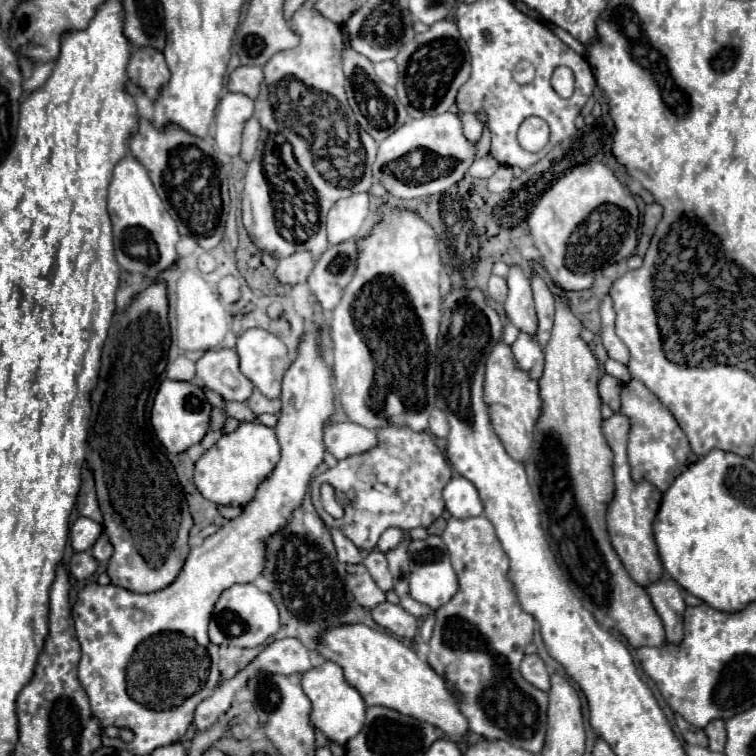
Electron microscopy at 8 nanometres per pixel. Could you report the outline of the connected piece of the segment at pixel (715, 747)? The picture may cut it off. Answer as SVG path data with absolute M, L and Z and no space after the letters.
M715 719L705 727L705 733L709 737L709 751L723 753L723 745L725 745L725 739L727 739L727 733L725 733L723 725L725 723L721 719Z

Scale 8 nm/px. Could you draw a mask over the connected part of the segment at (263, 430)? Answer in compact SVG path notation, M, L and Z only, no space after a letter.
M241 423L237 431L223 435L195 463L195 485L203 497L217 505L245 507L257 493L257 487L273 473L279 461L279 443L275 431L257 423Z

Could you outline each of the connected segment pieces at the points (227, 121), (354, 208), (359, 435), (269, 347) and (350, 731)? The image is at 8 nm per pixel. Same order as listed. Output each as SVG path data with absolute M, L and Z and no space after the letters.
M227 93L215 115L215 143L223 155L239 155L245 123L253 117L253 99L241 93Z
M357 193L335 203L327 215L327 235L329 245L355 239L369 217L369 195Z
M351 421L345 423L327 423L323 429L325 449L335 459L345 459L349 455L365 453L377 445L375 431L355 425Z
M249 329L237 339L237 353L239 353L239 359L241 359L243 375L247 375L253 381L253 391L259 389L265 397L281 401L281 381L283 381L285 371L291 365L291 357L289 357L285 343L277 335L273 335L265 329Z
M325 661L323 665L313 667L311 671L303 673L301 687L313 703L313 711L311 711L311 719L309 719L311 725L315 729L319 729L329 741L345 745L365 725L365 709L367 709L365 701L363 701L363 697L359 695L359 691L355 687L345 683L343 669L337 663Z

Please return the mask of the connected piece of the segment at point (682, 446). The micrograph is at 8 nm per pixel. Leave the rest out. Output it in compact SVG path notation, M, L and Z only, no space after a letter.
M631 379L621 389L621 413L631 419L629 433L629 465L631 475L639 479L651 481L661 493L665 493L683 469L687 469L693 461L697 461L695 453L689 447L689 441L681 427L677 425L671 411L637 379Z

